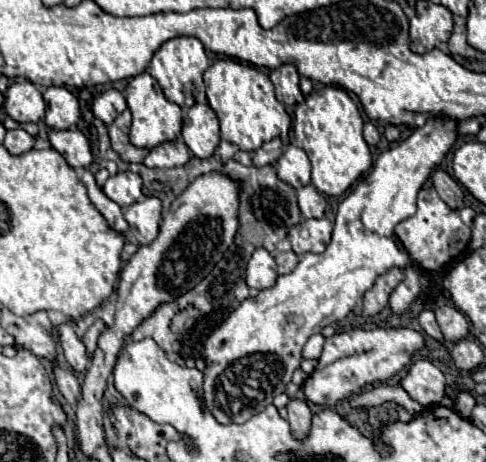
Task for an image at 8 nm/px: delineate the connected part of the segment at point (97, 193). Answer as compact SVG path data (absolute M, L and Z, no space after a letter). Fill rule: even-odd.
M84 169L84 173L82 173L80 179L82 179L82 183L84 183L86 189L88 189L88 197L90 197L90 201L92 201L94 207L106 217L108 225L110 225L112 229L120 231L120 233L126 233L126 231L128 231L128 223L126 223L124 217L122 217L122 209L120 209L120 205L114 203L112 199L108 199L108 197L104 195L104 191L96 185L94 173L92 173L90 169Z

